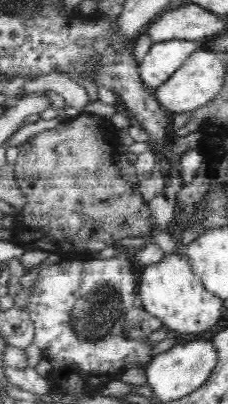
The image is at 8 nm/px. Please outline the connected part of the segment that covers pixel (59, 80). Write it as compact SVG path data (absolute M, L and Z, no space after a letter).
M53 75L43 76L37 80L27 80L23 84L25 92L45 92L46 90L53 90L65 99L67 107L74 107L87 109L87 105L93 102L89 97L89 92L83 86L73 80L65 79L65 76Z

